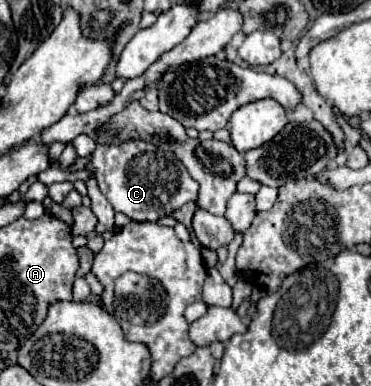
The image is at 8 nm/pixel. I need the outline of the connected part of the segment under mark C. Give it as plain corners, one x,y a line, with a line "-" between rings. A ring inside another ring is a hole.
142,138
122,144
98,144
92,154
92,168
102,194
116,212
126,214
134,222
156,222
180,210
186,202
196,200
200,186
188,174
176,154

